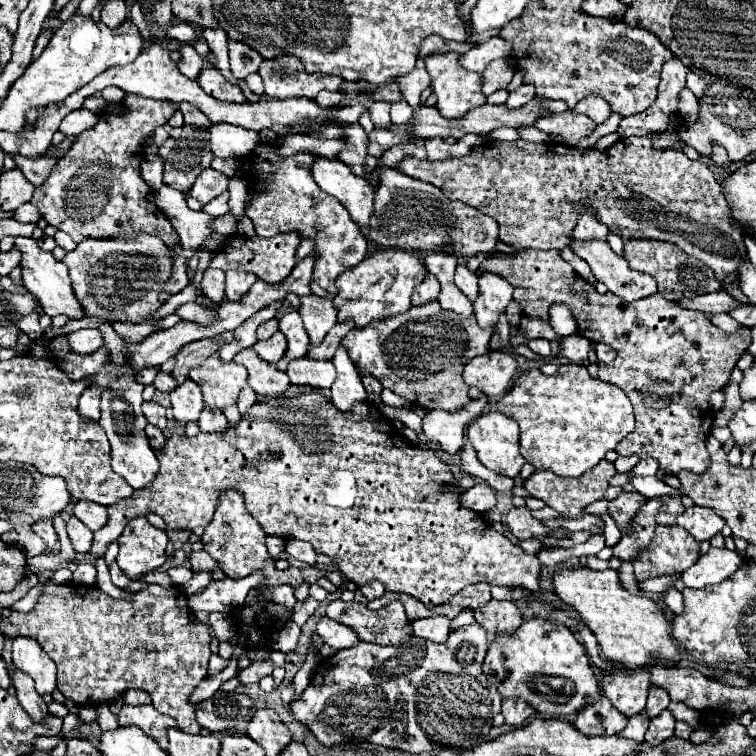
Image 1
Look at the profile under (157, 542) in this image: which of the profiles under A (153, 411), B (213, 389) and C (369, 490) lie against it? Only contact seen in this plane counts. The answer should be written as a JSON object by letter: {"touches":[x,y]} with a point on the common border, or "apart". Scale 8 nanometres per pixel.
{"A":"apart","B":"apart","C":{"touches":[126,524]}}

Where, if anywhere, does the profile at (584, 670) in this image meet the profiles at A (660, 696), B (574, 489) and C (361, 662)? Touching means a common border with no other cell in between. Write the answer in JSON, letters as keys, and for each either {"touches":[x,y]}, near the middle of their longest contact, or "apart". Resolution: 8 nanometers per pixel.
{"A":"apart","B":"apart","C":{"touches":[484,672]}}

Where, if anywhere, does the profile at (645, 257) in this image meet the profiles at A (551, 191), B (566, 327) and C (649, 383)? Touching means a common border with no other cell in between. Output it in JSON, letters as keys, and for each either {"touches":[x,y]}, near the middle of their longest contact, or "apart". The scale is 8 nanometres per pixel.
{"A":{"touches":[680,249]},"B":"apart","C":{"touches":[665,297]}}

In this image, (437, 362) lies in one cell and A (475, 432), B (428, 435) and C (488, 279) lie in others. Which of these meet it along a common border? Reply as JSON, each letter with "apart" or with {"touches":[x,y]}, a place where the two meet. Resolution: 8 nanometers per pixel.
{"A":"apart","B":{"touches":[447,409]},"C":{"touches":[481,325]}}

